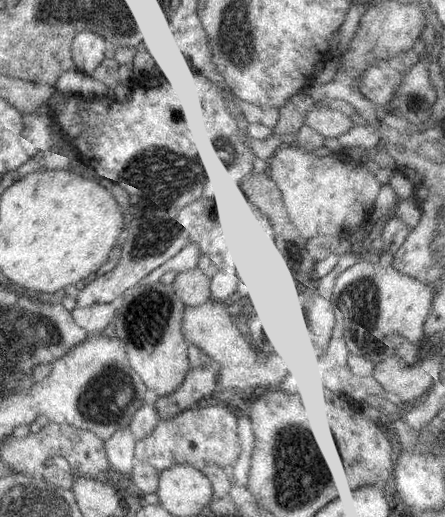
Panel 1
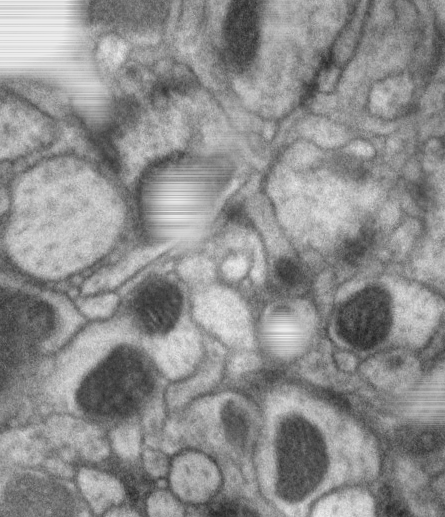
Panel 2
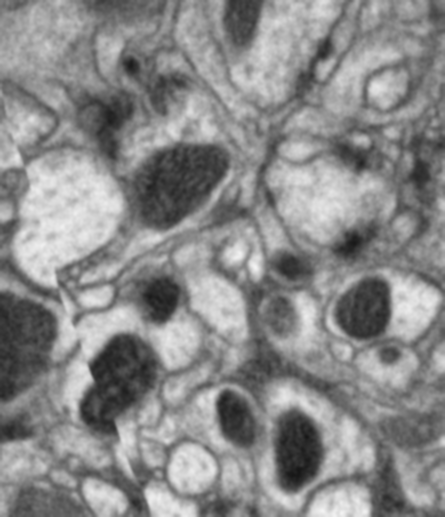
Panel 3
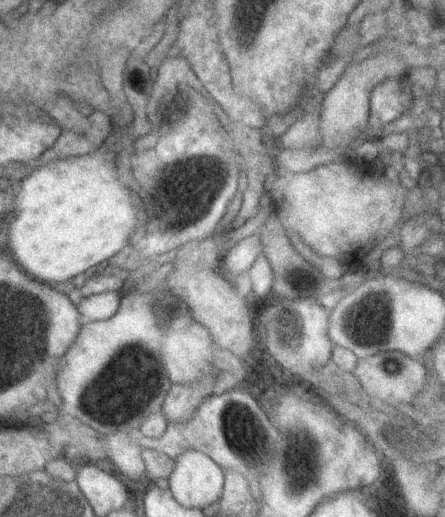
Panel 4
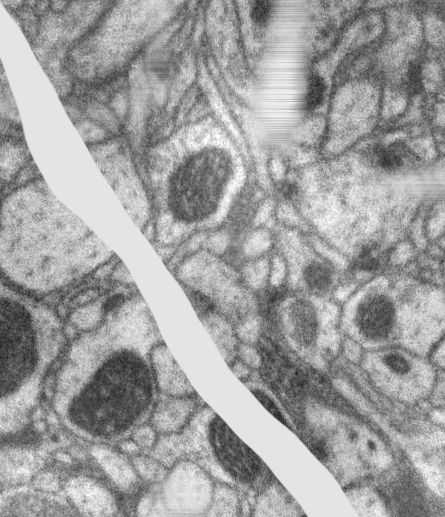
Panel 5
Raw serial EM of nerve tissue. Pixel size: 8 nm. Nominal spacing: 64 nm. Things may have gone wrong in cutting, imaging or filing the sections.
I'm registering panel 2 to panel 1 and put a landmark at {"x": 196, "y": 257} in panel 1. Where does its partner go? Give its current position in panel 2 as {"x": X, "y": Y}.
{"x": 199, "y": 245}

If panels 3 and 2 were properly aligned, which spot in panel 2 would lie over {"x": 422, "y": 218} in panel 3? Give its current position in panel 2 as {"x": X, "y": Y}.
{"x": 425, "y": 227}

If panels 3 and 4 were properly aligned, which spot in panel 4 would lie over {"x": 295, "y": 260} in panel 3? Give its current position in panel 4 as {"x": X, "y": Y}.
{"x": 298, "y": 269}

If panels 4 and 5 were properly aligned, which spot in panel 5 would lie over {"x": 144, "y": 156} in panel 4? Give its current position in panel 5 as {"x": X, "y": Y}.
{"x": 156, "y": 147}

